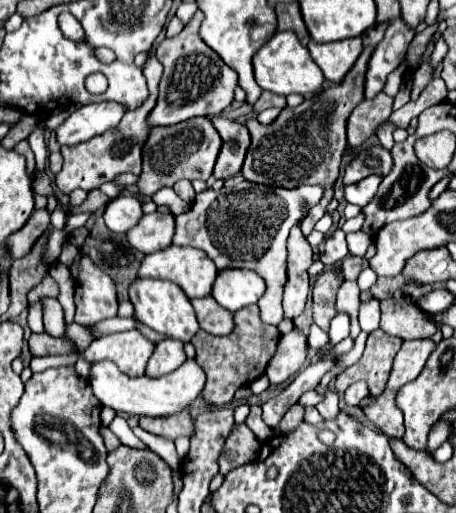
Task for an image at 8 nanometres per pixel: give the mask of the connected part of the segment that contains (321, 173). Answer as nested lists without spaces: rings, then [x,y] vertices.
[[[365,47],[353,69],[339,85],[305,99],[299,107],[285,107],[273,123],[263,125],[257,119],[247,119],[247,129],[251,133],[251,147],[245,159],[247,181],[289,189],[303,183],[327,185],[327,193],[323,193],[321,199],[321,209],[329,205],[333,199],[333,183],[339,177],[341,155],[347,147],[347,119],[359,101],[365,99],[365,73],[373,51],[375,47]]]

